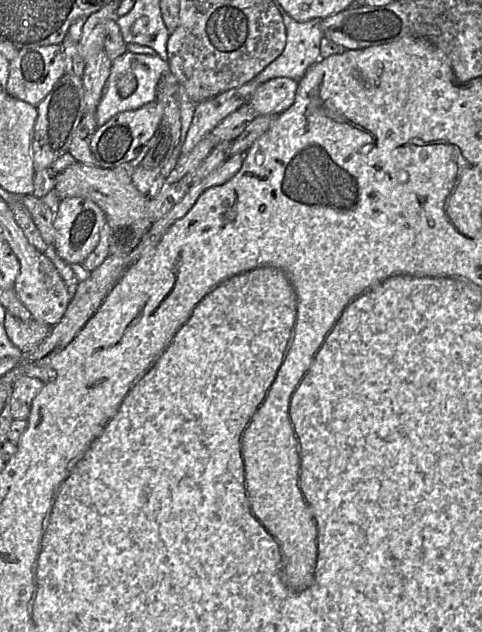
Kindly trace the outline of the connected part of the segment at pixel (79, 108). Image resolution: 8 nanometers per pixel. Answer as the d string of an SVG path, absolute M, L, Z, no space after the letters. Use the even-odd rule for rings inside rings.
M65 73L36 107L38 115L32 137L32 159L35 170L39 170L49 168L57 158L68 152L75 131L82 119L82 116L85 114L84 86L82 77Z

